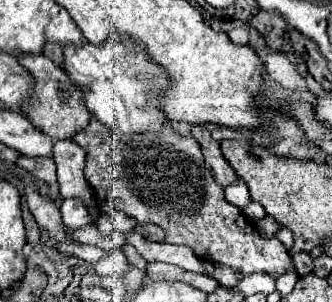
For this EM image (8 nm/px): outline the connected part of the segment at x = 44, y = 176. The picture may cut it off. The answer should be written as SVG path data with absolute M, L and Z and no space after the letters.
M19 157L19 167L23 167L27 173L31 173L37 181L47 183L49 187L57 187L57 175L55 175L55 161L45 157Z

